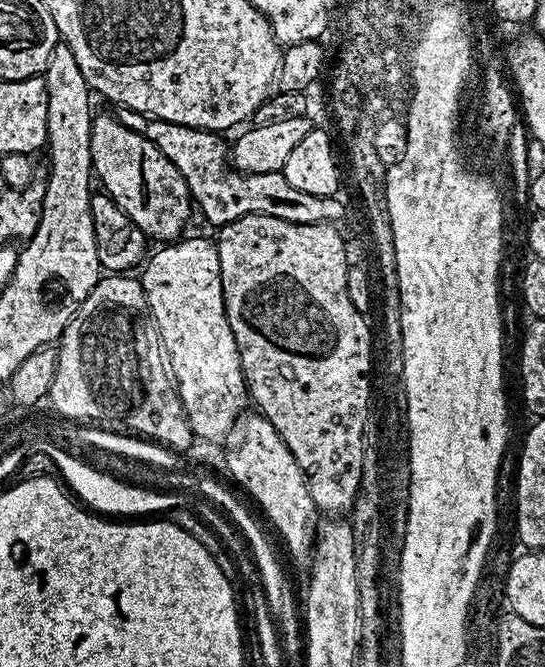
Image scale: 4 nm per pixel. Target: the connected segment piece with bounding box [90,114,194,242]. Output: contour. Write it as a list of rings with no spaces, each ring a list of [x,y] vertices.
[[[96,114],[92,118],[90,150],[92,151],[92,170],[95,179],[98,178],[104,183],[103,191],[111,196],[114,202],[118,202],[122,210],[126,210],[128,217],[144,231],[145,236],[153,241],[160,240],[156,242],[172,242],[183,233],[180,231],[187,226],[192,212],[194,216],[194,201],[191,194],[188,193],[188,187],[182,174],[176,169],[174,162],[170,162],[170,158],[166,158],[166,154],[158,150],[154,141],[147,140],[143,132],[135,132],[127,128],[115,115]]]

